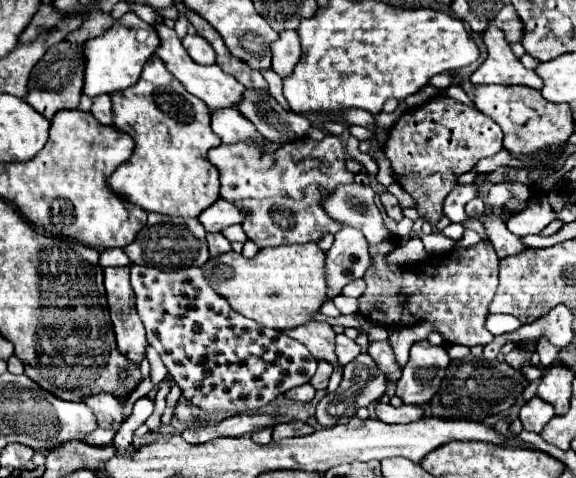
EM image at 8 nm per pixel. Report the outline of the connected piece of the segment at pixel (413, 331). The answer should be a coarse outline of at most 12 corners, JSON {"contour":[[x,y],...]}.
{"contour":[[431,323],[389,329],[389,341],[395,351],[399,371],[389,373],[395,383],[408,362],[413,341],[427,339]]}

